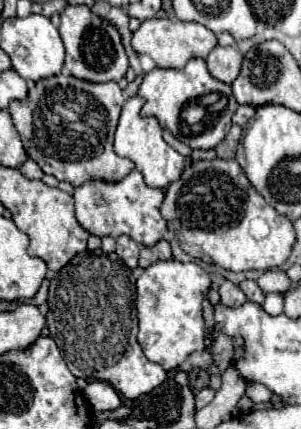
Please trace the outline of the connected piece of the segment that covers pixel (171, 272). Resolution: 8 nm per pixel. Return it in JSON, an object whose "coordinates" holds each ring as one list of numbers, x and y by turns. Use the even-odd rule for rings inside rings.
{"coordinates":[[159,260,145,268,137,278,137,314,139,314,139,344,145,356,165,370,171,370,195,352,203,350,203,308,201,300,211,286,209,274,195,262]]}

